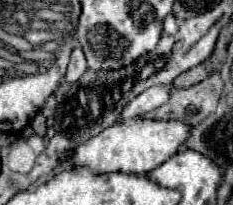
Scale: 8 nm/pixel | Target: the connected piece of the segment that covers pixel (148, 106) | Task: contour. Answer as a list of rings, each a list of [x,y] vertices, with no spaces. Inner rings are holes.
[[[154,85],[150,89],[146,89],[132,103],[128,103],[128,107],[122,111],[122,119],[142,117],[146,113],[152,113],[154,109],[158,109],[160,105],[164,105],[168,101],[170,91],[172,91],[172,85]]]

